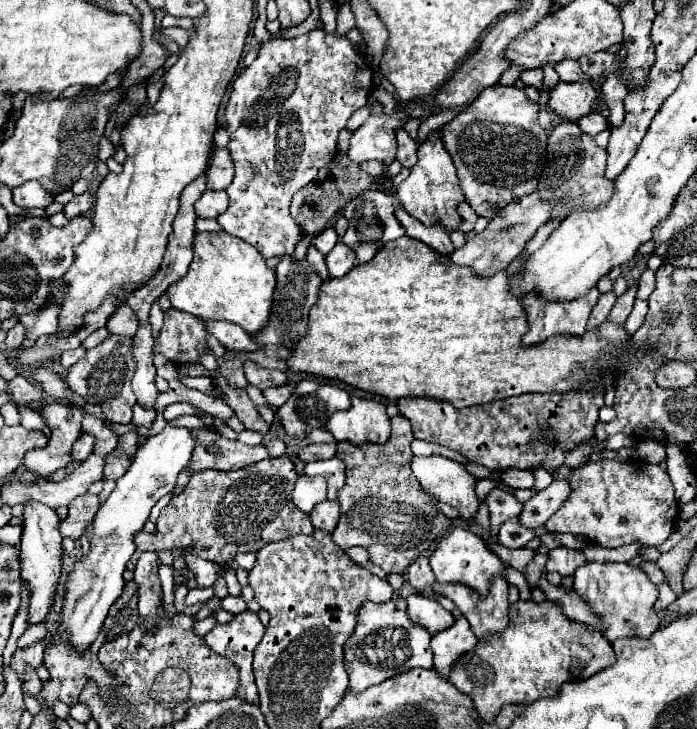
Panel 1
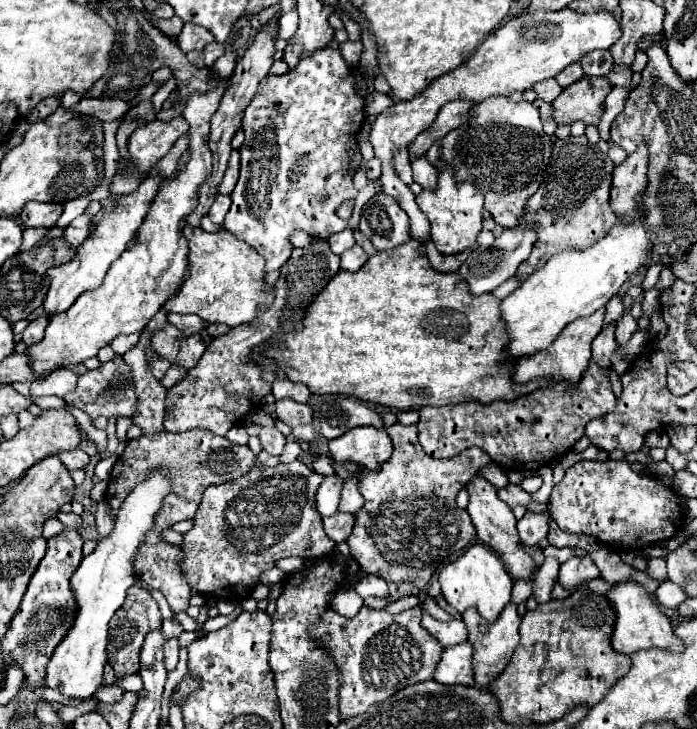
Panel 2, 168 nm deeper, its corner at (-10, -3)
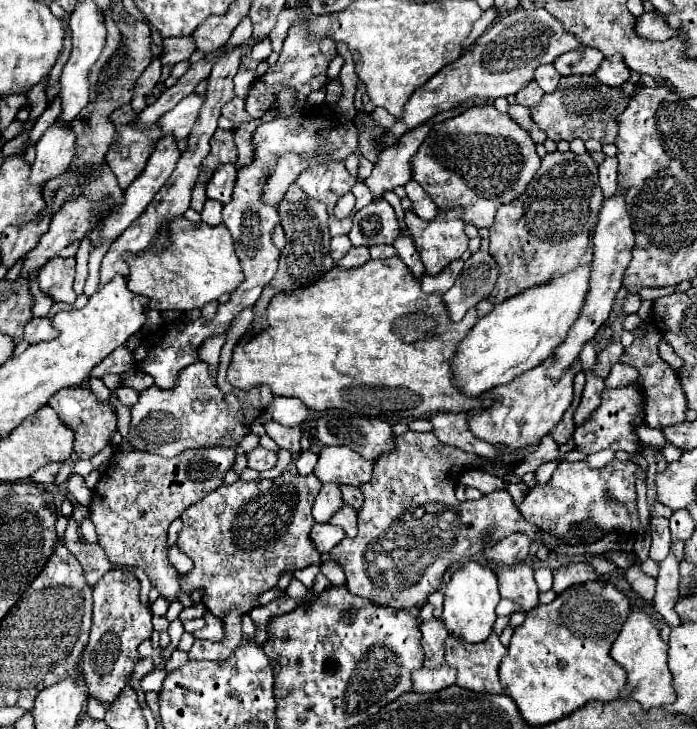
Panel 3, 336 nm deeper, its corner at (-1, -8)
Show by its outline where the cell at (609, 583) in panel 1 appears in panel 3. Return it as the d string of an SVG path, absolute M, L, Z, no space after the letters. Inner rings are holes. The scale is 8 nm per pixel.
M631 610L629 618L623 624L623 630L619 632L617 640L611 648L611 658L627 670L627 682L635 686L635 692L631 694L633 700L637 700L645 710L653 706L663 706L675 700L673 690L673 674L667 666L667 642L659 636L659 630L655 628L649 614L641 610Z

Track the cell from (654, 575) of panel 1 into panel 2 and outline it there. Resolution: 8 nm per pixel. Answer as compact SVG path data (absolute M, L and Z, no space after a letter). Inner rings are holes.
M650 559L646 573L648 573L650 577L654 577L654 579L666 581L666 579L668 579L668 573L666 573L666 559Z

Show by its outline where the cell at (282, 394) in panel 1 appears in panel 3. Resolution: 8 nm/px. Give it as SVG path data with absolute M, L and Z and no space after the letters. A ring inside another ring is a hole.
M271 420L265 424L265 430L281 448L287 448L291 454L301 452L301 444L299 444L301 442L301 428L299 426L289 428L289 426L283 426L283 424Z

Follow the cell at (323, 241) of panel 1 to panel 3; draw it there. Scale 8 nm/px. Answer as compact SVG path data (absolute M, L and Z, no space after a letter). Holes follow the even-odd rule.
M335 236L335 238L331 238L329 254L331 254L331 258L337 262L341 256L345 256L345 254L349 252L351 246L353 246L353 244L351 244L351 240L349 240L347 236Z

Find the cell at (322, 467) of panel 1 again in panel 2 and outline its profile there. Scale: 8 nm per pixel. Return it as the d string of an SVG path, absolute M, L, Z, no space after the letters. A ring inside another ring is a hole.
M348 479L344 483L342 499L340 499L340 507L338 509L354 515L358 509L362 509L362 505L364 505L364 497L358 491L358 481L356 479Z

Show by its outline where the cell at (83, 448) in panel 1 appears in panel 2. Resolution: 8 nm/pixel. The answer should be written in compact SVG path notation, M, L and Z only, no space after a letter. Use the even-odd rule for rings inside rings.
M74 449L74 451L62 451L58 453L62 465L66 465L68 471L74 471L74 469L84 469L90 461L90 457L82 451L82 449Z

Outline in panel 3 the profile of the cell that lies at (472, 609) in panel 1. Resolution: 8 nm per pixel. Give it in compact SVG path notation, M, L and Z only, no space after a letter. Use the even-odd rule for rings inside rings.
M491 632L481 644L469 644L457 636L447 638L447 664L457 668L457 686L475 692L499 694L499 664L507 656L507 646L501 644L499 634Z

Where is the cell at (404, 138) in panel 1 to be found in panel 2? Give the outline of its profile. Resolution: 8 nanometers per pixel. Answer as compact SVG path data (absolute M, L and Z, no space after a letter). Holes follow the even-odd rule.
M426 157L416 159L412 163L412 171L414 171L414 181L424 189L434 189L434 185L438 183L438 171L426 161Z

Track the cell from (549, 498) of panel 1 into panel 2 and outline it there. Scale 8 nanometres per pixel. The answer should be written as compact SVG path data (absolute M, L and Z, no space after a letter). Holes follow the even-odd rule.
M526 513L520 521L518 521L518 535L522 545L528 547L536 547L546 535L548 535L548 513Z

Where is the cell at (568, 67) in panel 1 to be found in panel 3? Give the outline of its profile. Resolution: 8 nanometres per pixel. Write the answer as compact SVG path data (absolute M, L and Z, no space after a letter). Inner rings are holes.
M549 64L549 66L539 66L539 68L535 70L535 82L539 84L539 88L541 88L543 92L553 92L553 90L557 88L559 80L561 80L561 74L555 70L553 64Z

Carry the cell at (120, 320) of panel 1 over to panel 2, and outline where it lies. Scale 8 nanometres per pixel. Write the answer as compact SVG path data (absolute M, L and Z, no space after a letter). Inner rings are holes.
M134 333L134 335L118 335L118 337L110 343L110 347L114 349L114 353L124 355L126 351L130 351L130 349L138 343L138 337L140 337L140 333Z

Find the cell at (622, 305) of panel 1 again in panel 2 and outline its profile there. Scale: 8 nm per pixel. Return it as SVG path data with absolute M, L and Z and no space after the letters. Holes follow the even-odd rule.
M624 315L624 317L616 323L616 341L618 341L618 345L620 345L620 347L626 345L626 343L630 341L630 337L636 333L636 329L638 329L636 319L634 319L632 315Z

